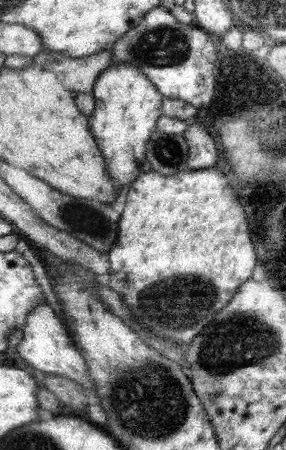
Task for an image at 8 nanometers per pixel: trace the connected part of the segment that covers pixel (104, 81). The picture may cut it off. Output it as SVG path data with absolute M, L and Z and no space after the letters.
M112 65L104 70L96 78L91 94L95 97L95 112L88 115L91 132L103 151L108 174L112 174L123 195L132 180L139 178L140 166L146 160L146 142L163 115L163 95L144 72L129 65Z

